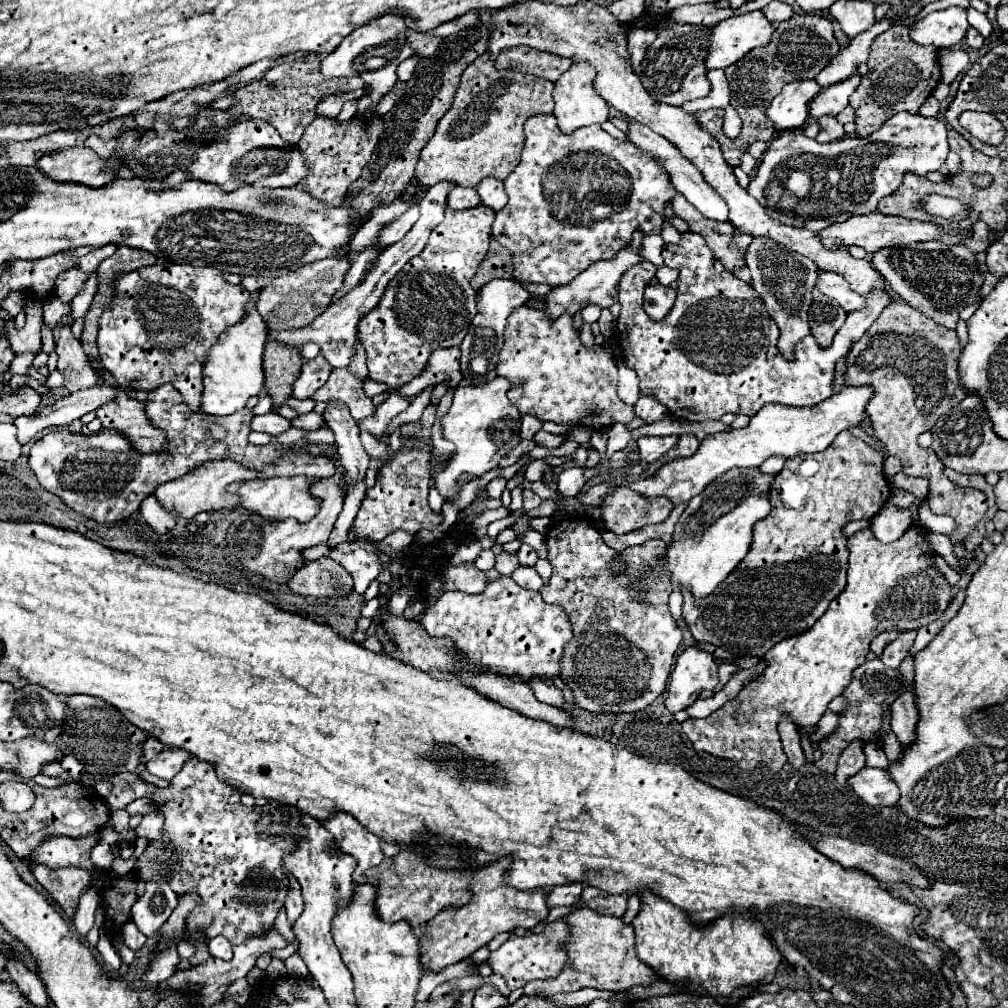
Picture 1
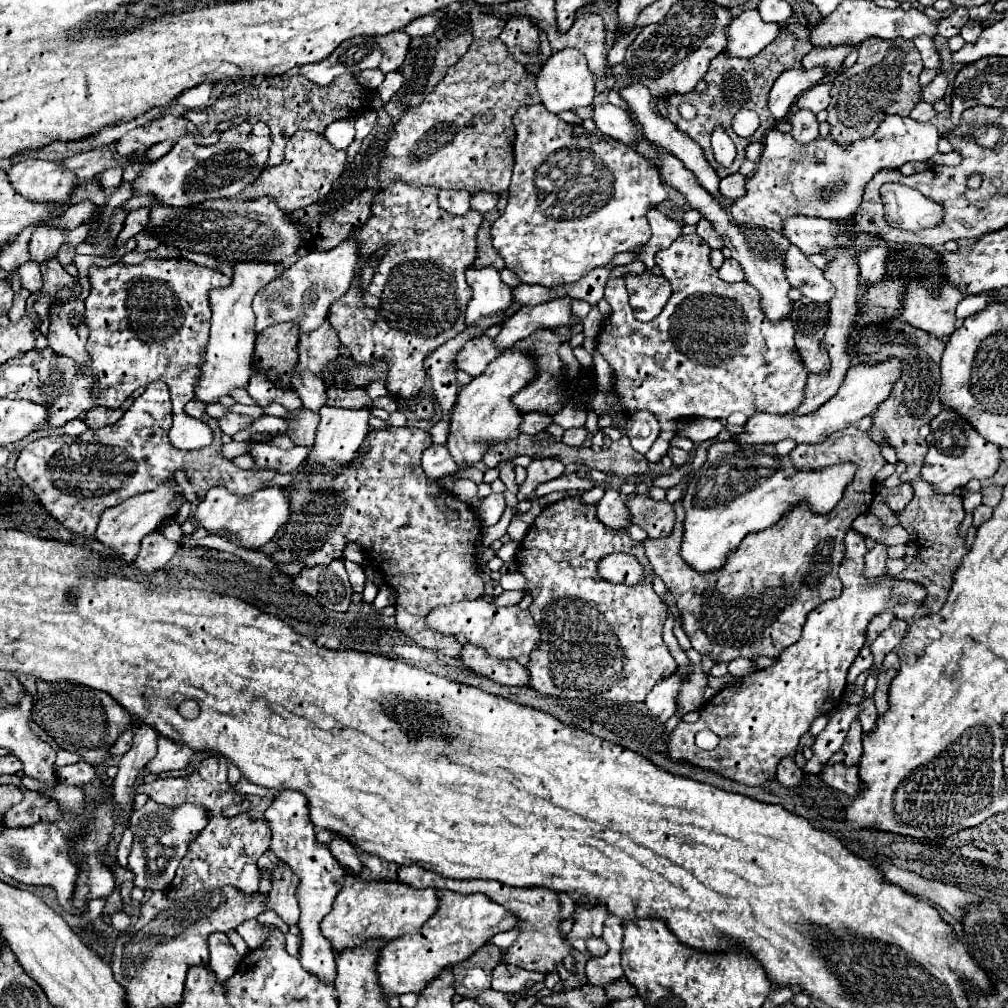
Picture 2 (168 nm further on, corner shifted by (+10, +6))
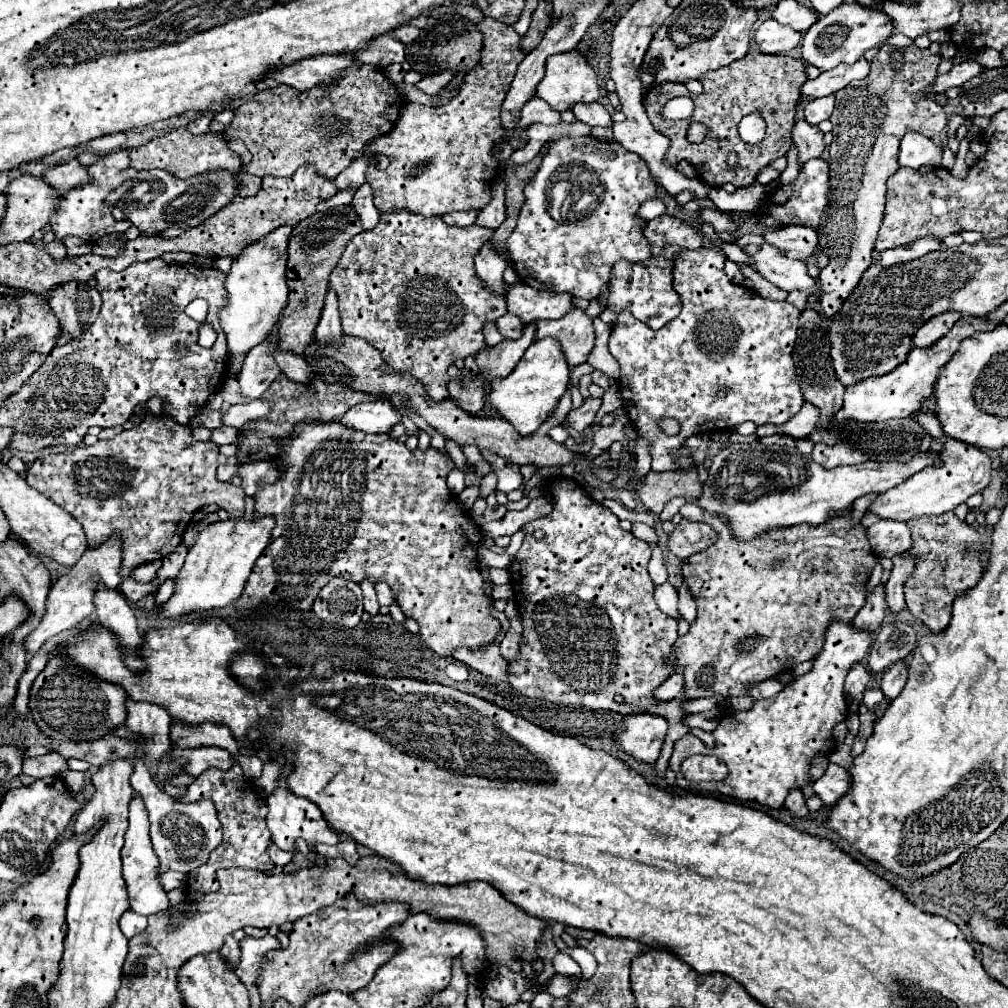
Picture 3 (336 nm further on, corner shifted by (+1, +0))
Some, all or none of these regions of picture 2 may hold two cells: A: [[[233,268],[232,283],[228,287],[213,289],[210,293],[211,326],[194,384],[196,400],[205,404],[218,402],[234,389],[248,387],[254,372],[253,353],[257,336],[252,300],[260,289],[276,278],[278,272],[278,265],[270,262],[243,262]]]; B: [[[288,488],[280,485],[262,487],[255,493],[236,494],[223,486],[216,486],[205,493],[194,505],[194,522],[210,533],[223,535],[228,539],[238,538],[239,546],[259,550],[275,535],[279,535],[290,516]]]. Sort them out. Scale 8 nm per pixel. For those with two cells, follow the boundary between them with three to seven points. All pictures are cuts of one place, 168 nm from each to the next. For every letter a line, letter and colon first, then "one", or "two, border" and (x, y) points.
A: one
B: one

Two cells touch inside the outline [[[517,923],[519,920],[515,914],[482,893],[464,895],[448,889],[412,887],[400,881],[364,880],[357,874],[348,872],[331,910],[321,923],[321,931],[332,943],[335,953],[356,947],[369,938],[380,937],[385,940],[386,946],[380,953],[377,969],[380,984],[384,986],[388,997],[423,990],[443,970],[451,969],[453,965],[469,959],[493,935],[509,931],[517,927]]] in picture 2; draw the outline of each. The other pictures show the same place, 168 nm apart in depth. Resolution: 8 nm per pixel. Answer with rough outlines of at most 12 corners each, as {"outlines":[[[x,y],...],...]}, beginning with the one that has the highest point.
{"outlines":[[[348,872],[321,931],[335,953],[417,932],[439,889]],[[439,890],[436,913],[386,942],[388,996],[418,992],[518,917],[482,893]]]}

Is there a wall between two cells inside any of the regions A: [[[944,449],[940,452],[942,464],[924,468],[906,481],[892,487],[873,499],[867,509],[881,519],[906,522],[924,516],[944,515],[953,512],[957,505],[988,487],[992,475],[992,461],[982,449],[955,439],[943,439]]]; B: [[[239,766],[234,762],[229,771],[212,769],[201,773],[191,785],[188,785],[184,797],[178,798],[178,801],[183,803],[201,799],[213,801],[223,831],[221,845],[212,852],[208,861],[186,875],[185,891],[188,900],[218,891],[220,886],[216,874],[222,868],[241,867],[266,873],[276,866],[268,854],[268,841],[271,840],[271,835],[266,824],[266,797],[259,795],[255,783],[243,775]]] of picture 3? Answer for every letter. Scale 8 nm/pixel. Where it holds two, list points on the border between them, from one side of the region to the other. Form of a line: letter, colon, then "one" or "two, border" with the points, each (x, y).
A: one
B: one

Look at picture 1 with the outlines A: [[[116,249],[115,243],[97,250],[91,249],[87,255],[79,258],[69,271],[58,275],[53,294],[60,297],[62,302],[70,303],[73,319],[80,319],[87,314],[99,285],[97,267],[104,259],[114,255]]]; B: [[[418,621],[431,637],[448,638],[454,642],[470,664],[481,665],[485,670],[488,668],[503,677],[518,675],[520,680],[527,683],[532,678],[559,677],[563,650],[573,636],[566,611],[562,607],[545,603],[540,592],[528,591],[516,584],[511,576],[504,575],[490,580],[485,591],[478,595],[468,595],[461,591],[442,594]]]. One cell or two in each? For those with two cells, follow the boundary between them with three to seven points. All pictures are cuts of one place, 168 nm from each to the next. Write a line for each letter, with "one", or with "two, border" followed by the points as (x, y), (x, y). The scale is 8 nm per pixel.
A: two, border (96, 270), (85, 280), (70, 303)
B: one

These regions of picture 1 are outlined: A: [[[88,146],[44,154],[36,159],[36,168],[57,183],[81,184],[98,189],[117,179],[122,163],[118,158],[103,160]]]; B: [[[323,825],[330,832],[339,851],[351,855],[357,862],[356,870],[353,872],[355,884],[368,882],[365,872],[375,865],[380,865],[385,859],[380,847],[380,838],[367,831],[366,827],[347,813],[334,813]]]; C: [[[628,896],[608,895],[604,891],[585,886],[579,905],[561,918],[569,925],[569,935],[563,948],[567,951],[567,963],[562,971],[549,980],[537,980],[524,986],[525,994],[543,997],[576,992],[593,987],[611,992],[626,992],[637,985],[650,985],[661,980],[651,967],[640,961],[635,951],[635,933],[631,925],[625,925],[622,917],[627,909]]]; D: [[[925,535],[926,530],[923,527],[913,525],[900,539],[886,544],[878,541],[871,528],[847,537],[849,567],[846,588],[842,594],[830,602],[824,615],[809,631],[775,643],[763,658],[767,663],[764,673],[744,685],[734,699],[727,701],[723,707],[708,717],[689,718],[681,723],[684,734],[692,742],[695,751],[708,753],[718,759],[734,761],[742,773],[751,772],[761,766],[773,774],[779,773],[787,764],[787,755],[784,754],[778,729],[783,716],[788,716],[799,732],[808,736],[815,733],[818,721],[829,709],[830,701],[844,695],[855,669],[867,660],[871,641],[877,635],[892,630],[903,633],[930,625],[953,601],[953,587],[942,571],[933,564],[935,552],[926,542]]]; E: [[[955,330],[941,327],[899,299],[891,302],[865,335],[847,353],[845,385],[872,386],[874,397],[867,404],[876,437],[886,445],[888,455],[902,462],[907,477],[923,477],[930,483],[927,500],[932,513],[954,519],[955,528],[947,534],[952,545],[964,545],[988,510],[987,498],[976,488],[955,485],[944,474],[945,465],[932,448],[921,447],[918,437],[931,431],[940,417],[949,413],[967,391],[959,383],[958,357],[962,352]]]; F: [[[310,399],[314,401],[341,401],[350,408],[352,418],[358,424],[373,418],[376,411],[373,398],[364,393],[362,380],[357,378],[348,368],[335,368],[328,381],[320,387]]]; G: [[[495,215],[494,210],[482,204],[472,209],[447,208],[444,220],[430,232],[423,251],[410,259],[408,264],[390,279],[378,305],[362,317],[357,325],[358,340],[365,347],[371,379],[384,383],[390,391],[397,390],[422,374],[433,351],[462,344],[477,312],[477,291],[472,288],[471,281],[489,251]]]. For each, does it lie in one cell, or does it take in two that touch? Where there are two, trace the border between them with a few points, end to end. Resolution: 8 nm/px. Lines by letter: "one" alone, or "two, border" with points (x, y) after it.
A: one
B: one
C: two, border (579, 905), (587, 906), (591, 910), (602, 914), (621, 918)
D: one
E: one
F: one
G: one

